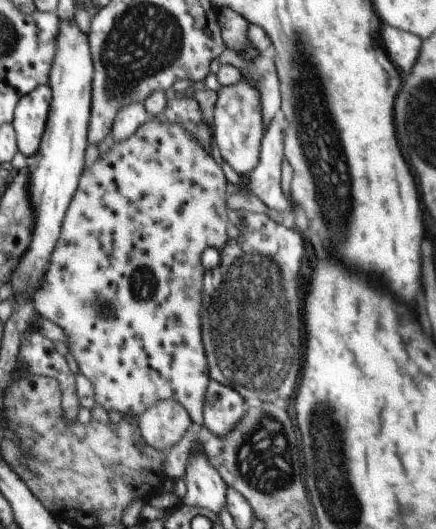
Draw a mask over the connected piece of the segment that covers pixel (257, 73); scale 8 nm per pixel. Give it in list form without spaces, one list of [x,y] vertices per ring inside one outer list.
[[[225,49],[217,57],[219,63],[231,64],[240,70],[242,77],[251,78],[259,90],[263,90],[263,124],[269,124],[280,108],[278,78],[272,58],[257,56],[252,61],[244,61],[236,52]]]

